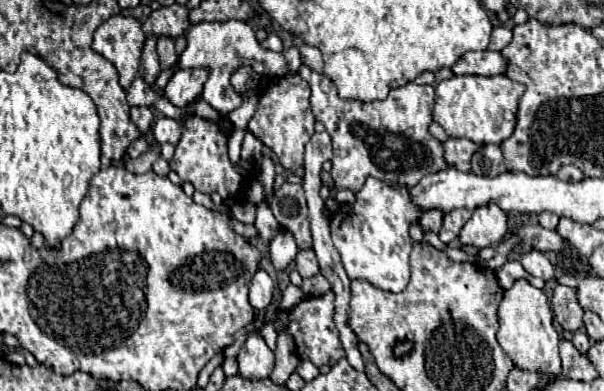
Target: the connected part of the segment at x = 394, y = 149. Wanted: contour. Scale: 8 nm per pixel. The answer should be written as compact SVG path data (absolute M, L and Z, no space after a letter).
M306 64L300 66L298 74L310 84L310 106L316 120L322 122L332 136L334 158L330 176L338 190L350 188L352 192L358 192L368 176L392 184L416 186L426 174L446 168L442 144L428 132L428 124L432 122L434 86L408 82L406 86L390 90L386 100L358 102L340 98L334 82L328 76L310 70Z

